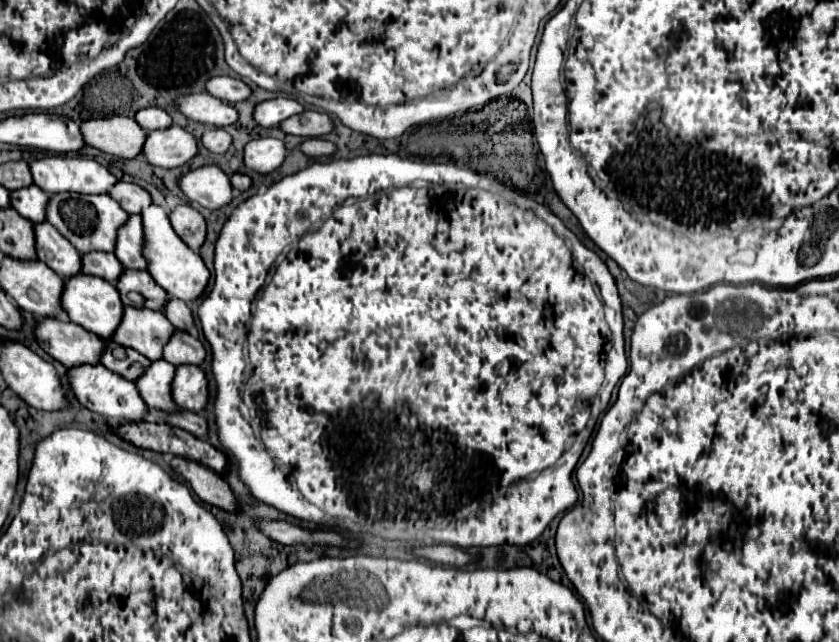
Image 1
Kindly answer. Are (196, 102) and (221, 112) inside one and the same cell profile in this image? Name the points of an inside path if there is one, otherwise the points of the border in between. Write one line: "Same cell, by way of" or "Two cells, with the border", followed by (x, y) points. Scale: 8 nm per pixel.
Same cell, by way of (205, 114)

